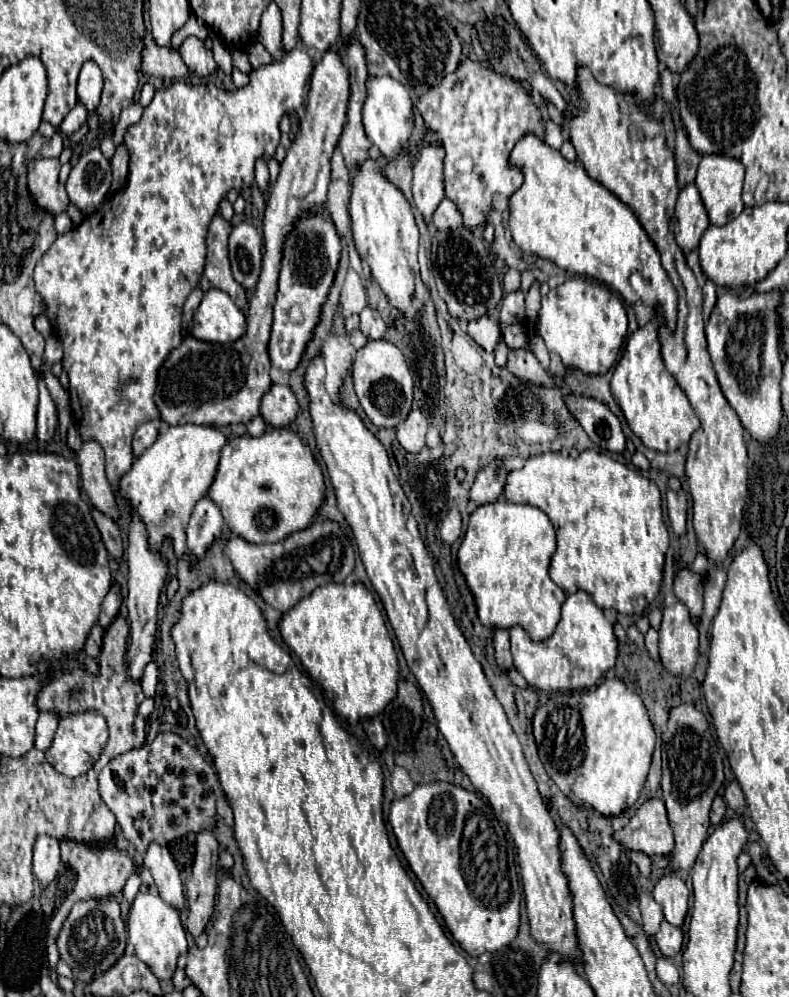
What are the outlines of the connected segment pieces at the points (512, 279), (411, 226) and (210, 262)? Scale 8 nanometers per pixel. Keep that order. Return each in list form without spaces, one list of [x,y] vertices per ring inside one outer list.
[[[509,270],[503,278],[503,288],[505,292],[517,292],[521,286],[521,274],[517,270]]]
[[[375,158],[363,160],[351,174],[351,230],[357,252],[367,260],[371,276],[383,288],[389,302],[401,310],[409,320],[421,316],[423,302],[427,298],[427,286],[419,274],[417,248],[419,230],[415,216],[403,192],[389,182]]]
[[[215,214],[215,218],[209,224],[209,234],[207,234],[207,262],[203,276],[199,280],[201,290],[211,290],[219,288],[231,296],[231,300],[243,310],[247,304],[245,288],[237,284],[231,276],[229,268],[229,258],[227,258],[227,238],[229,238],[231,226],[227,220],[221,218],[221,214]]]

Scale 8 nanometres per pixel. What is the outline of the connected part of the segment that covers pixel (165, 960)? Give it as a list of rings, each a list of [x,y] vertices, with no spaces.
[[[143,890],[135,896],[131,904],[129,918],[127,918],[127,932],[137,958],[145,962],[159,980],[169,980],[177,968],[177,958],[187,952],[187,938],[181,926],[179,910],[163,902],[159,894]]]

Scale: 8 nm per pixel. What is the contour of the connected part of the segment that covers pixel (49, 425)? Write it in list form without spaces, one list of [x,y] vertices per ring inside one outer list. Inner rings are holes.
[[[39,380],[39,410],[37,410],[37,438],[43,442],[49,442],[57,430],[57,410],[55,402],[45,388],[45,382]]]

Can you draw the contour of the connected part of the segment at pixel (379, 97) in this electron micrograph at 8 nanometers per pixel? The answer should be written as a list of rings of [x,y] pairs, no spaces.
[[[371,76],[367,80],[367,98],[363,106],[363,128],[371,144],[387,158],[395,160],[403,148],[407,148],[407,142],[413,134],[415,116],[413,116],[413,102],[409,98],[409,90],[393,80],[391,76]]]

